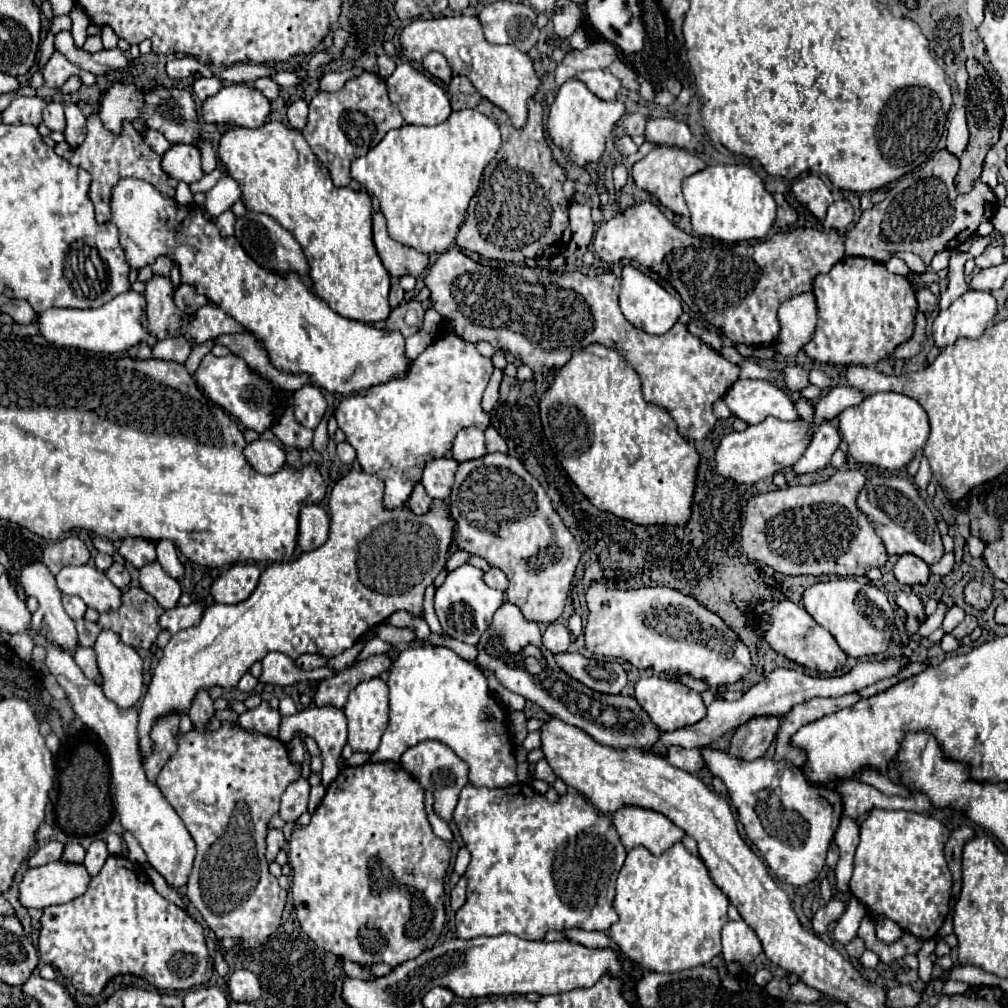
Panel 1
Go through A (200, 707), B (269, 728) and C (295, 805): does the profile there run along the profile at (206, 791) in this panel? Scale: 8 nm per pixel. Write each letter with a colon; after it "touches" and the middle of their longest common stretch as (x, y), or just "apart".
A: touches (200, 729)
B: touches (256, 731)
C: touches (284, 791)

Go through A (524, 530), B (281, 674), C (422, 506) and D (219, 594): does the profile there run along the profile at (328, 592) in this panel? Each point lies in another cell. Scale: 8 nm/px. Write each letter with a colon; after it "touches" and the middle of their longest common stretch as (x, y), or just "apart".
A: touches (453, 519)
B: touches (278, 652)
C: touches (420, 514)
D: touches (245, 598)

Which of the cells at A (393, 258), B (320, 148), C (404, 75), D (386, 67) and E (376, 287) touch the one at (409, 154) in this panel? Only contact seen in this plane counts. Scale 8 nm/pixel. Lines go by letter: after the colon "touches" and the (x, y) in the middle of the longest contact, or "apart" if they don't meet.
A: touches (397, 240)
B: touches (371, 148)
C: touches (429, 125)
D: apart
E: touches (366, 190)

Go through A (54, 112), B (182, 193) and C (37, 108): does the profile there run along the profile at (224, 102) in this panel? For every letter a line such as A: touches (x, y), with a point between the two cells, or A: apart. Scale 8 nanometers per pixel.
A: apart
B: apart
C: apart

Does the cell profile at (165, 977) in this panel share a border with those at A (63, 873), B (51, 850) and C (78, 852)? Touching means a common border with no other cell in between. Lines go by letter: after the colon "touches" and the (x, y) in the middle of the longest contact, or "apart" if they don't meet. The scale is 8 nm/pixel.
A: touches (72, 899)
B: apart
C: apart

